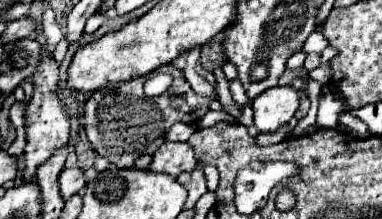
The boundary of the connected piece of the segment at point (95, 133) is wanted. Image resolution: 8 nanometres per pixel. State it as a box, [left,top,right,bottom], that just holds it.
[84,66,218,170]

